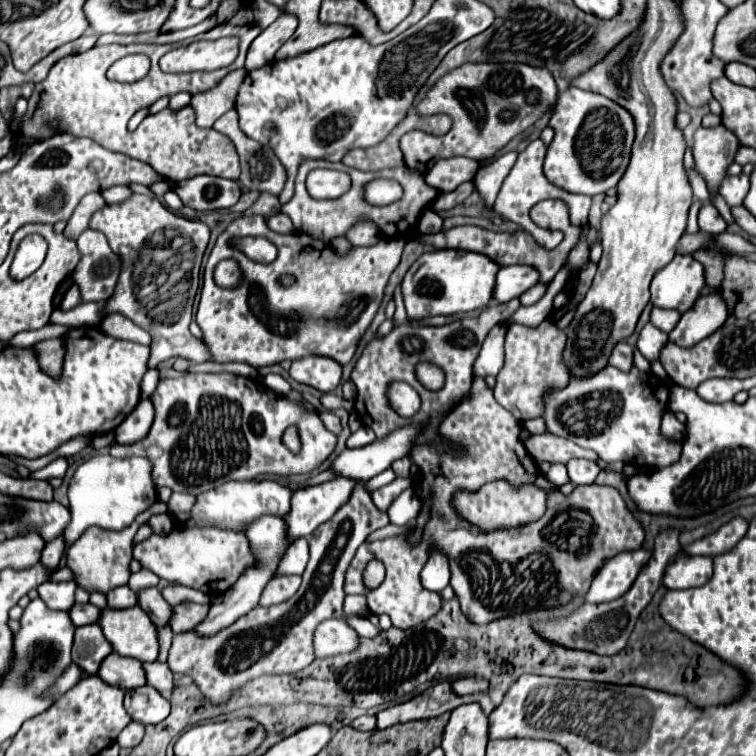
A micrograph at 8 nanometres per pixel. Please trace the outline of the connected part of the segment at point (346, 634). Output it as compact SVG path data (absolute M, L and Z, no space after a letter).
M342 619L322 621L314 631L314 653L316 657L330 657L358 647L358 635Z

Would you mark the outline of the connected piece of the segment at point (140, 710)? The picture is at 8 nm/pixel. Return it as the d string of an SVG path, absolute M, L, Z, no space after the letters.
M150 685L138 689L128 689L124 697L124 707L130 717L142 725L156 725L164 721L170 713L170 703Z

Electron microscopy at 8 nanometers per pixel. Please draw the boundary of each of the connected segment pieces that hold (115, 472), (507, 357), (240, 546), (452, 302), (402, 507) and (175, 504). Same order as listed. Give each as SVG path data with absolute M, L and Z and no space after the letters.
M100 453L82 463L68 485L68 499L72 521L64 531L66 543L74 543L88 527L100 527L108 531L122 531L132 521L158 501L158 491L152 481L152 465L142 457L114 459L108 453Z
M546 317L538 327L510 325L504 343L504 367L498 373L494 397L520 423L540 417L544 411L542 395L550 387L564 387L570 381L566 365L562 365L562 349L566 347L566 333L552 317Z
M190 527L176 529L170 535L150 535L134 547L134 559L160 579L194 587L208 597L226 593L238 581L240 573L246 573L258 563L244 533L218 527Z
M442 249L424 253L414 261L402 281L402 297L406 305L408 319L422 319L434 315L454 315L474 311L478 307L486 307L492 299L494 277L498 273L498 265L486 255L458 251L458 249Z
M412 488L406 489L388 509L390 523L400 525L400 527L412 523L418 517L418 513L420 513L420 501Z
M172 493L170 501L168 501L168 511L170 513L182 513L182 511L190 511L194 507L196 497L186 495L186 493Z

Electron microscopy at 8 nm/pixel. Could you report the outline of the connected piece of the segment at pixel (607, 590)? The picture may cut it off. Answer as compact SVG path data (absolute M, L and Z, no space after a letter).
M639 549L618 554L614 559L606 561L602 569L598 569L584 601L586 603L606 603L622 597L634 583L636 575L646 564L646 550Z

